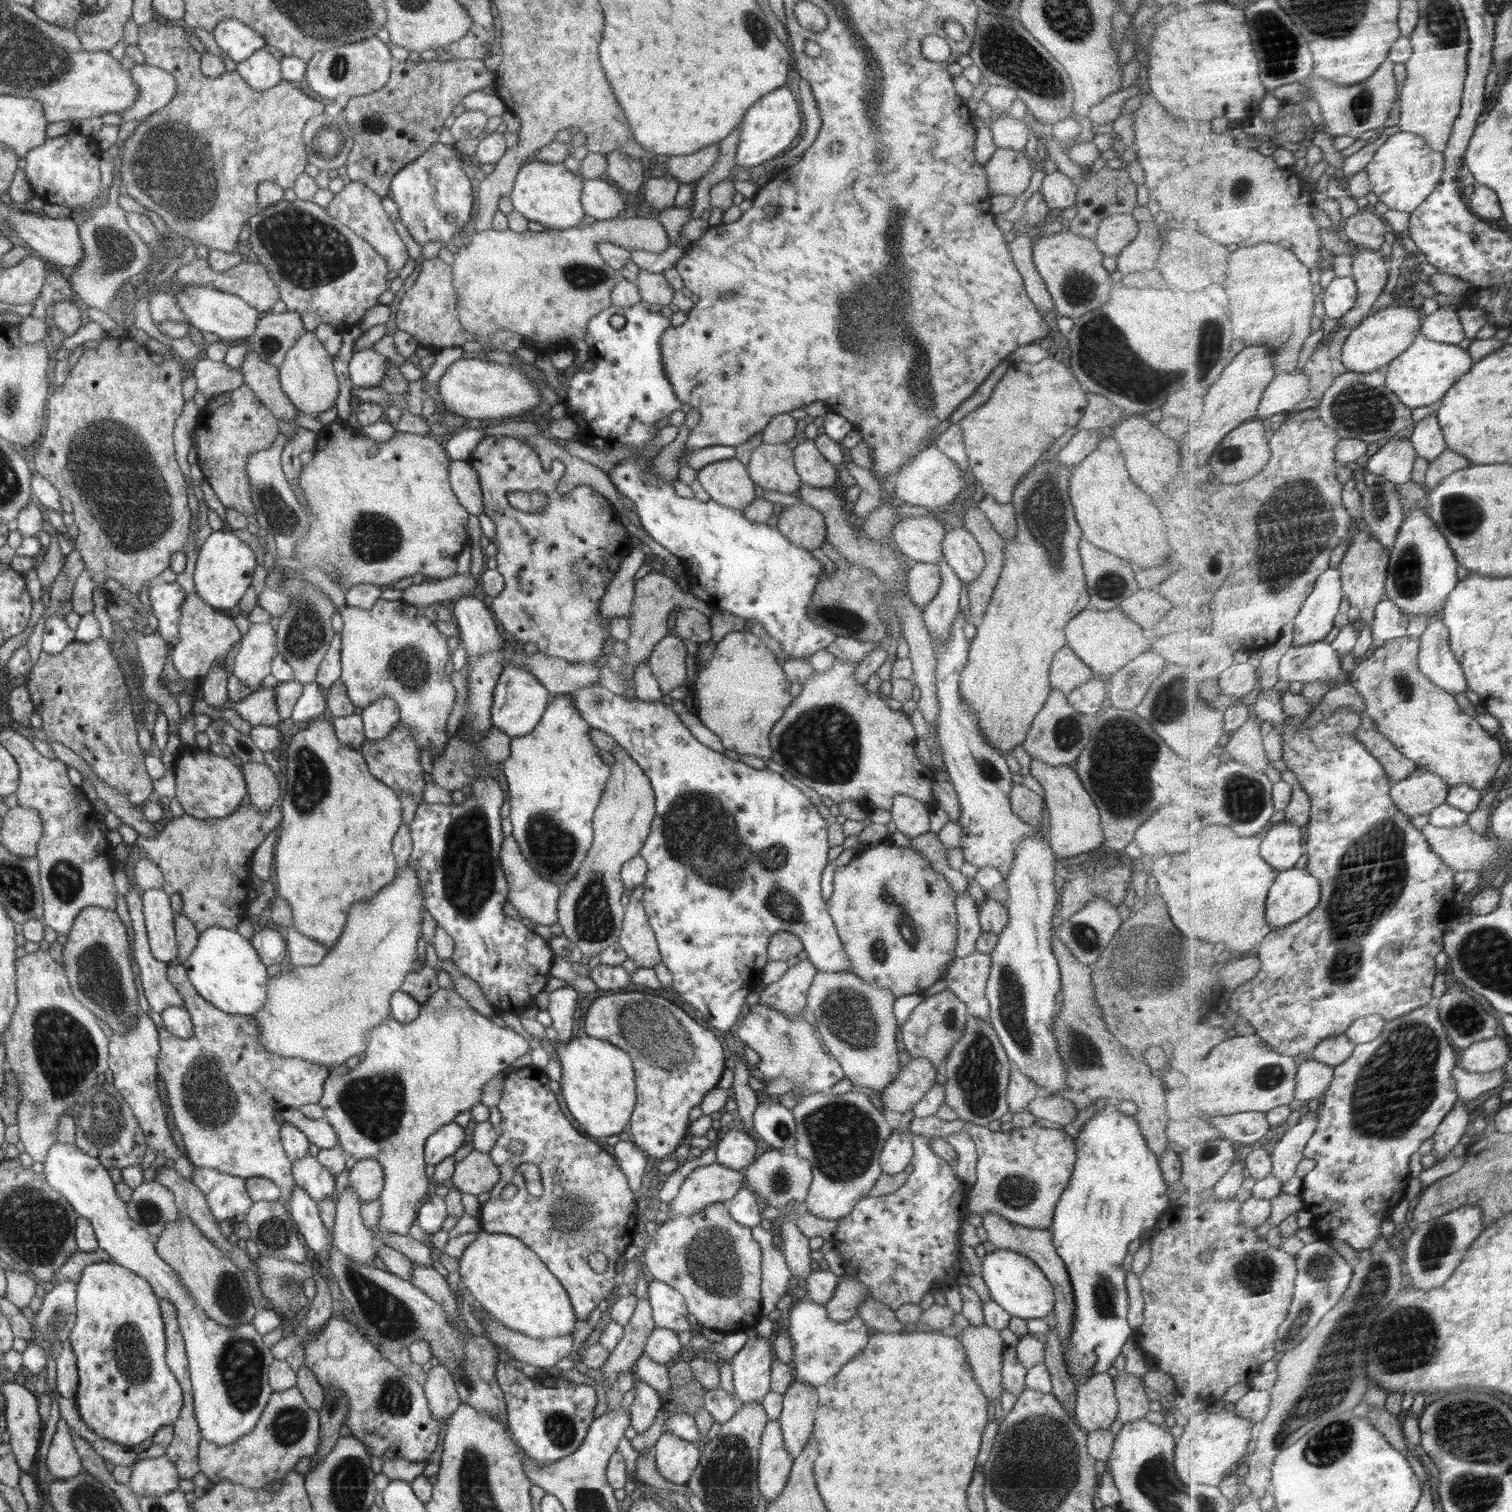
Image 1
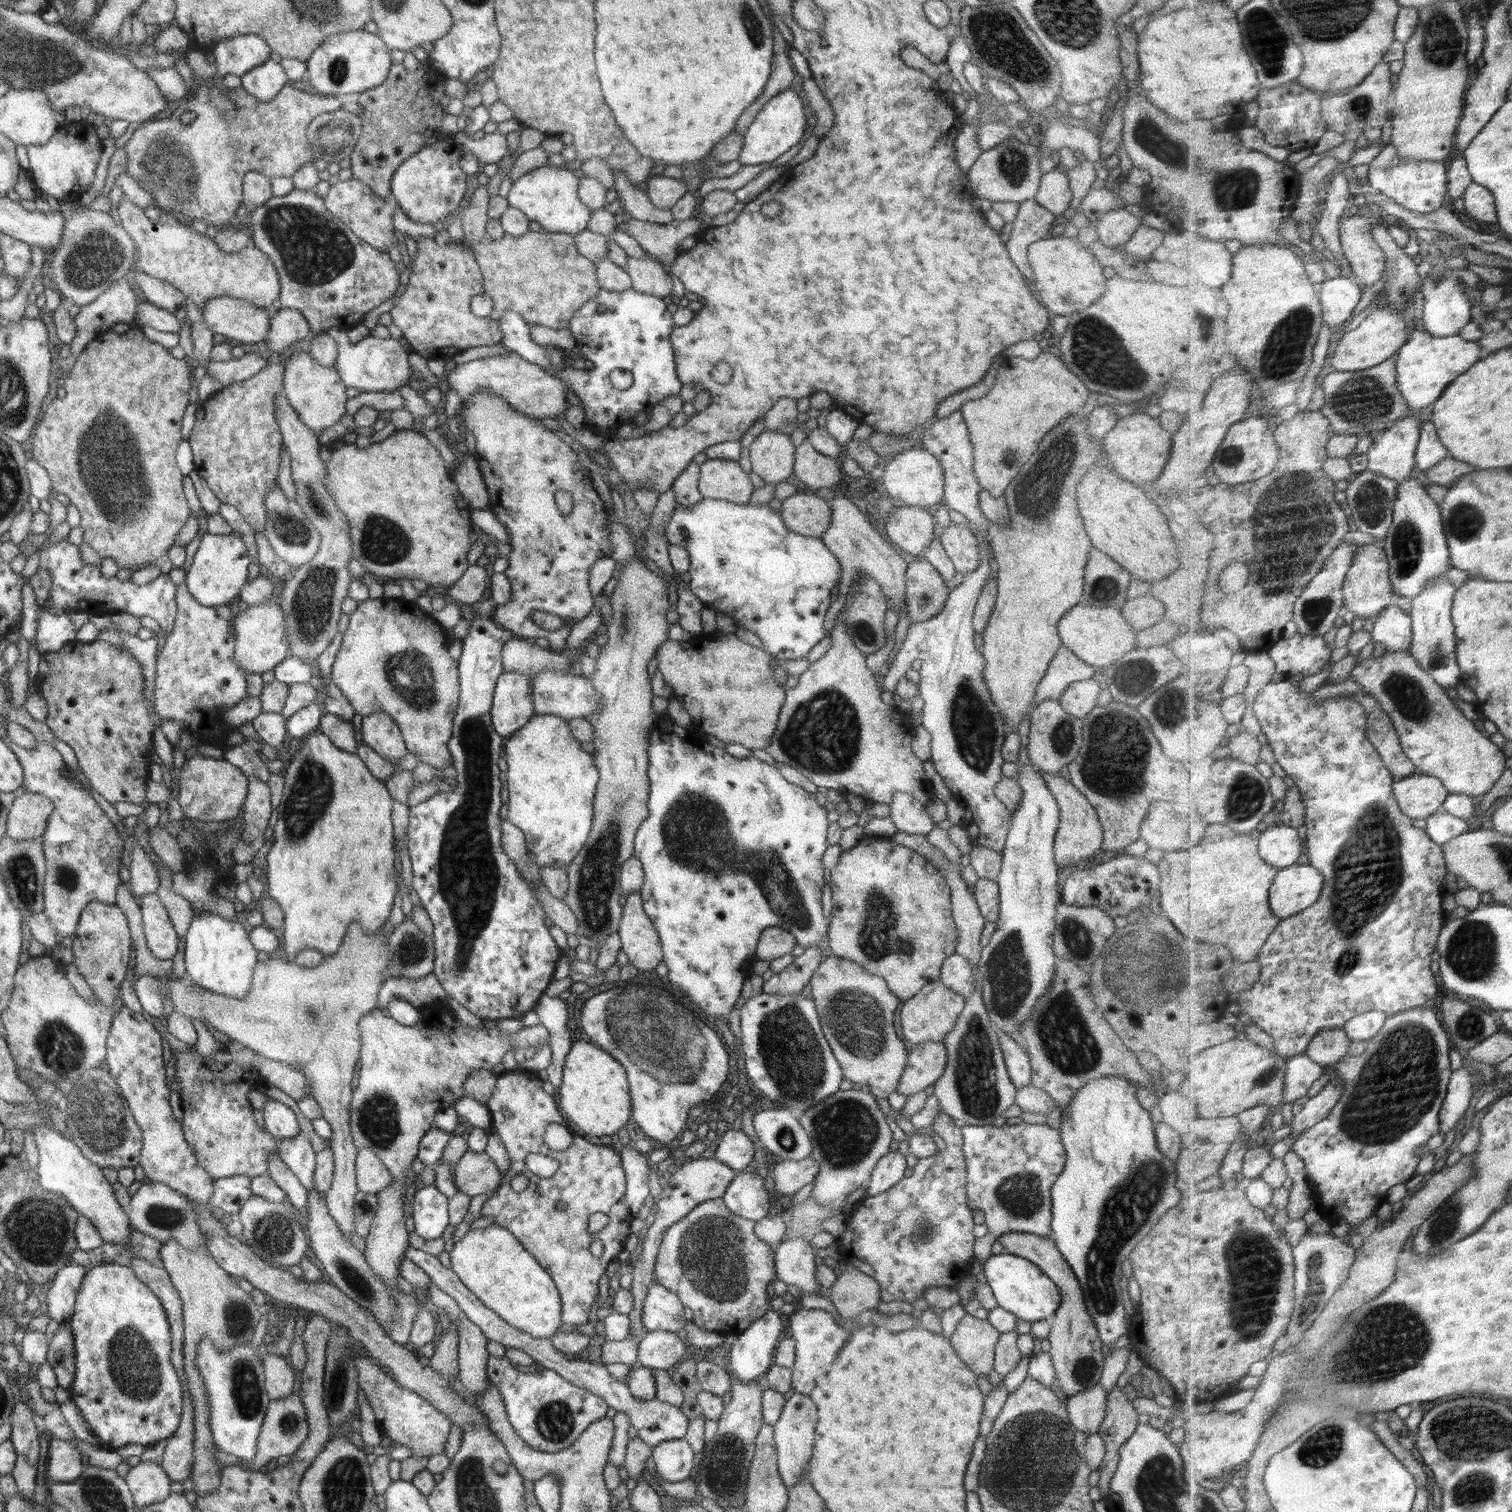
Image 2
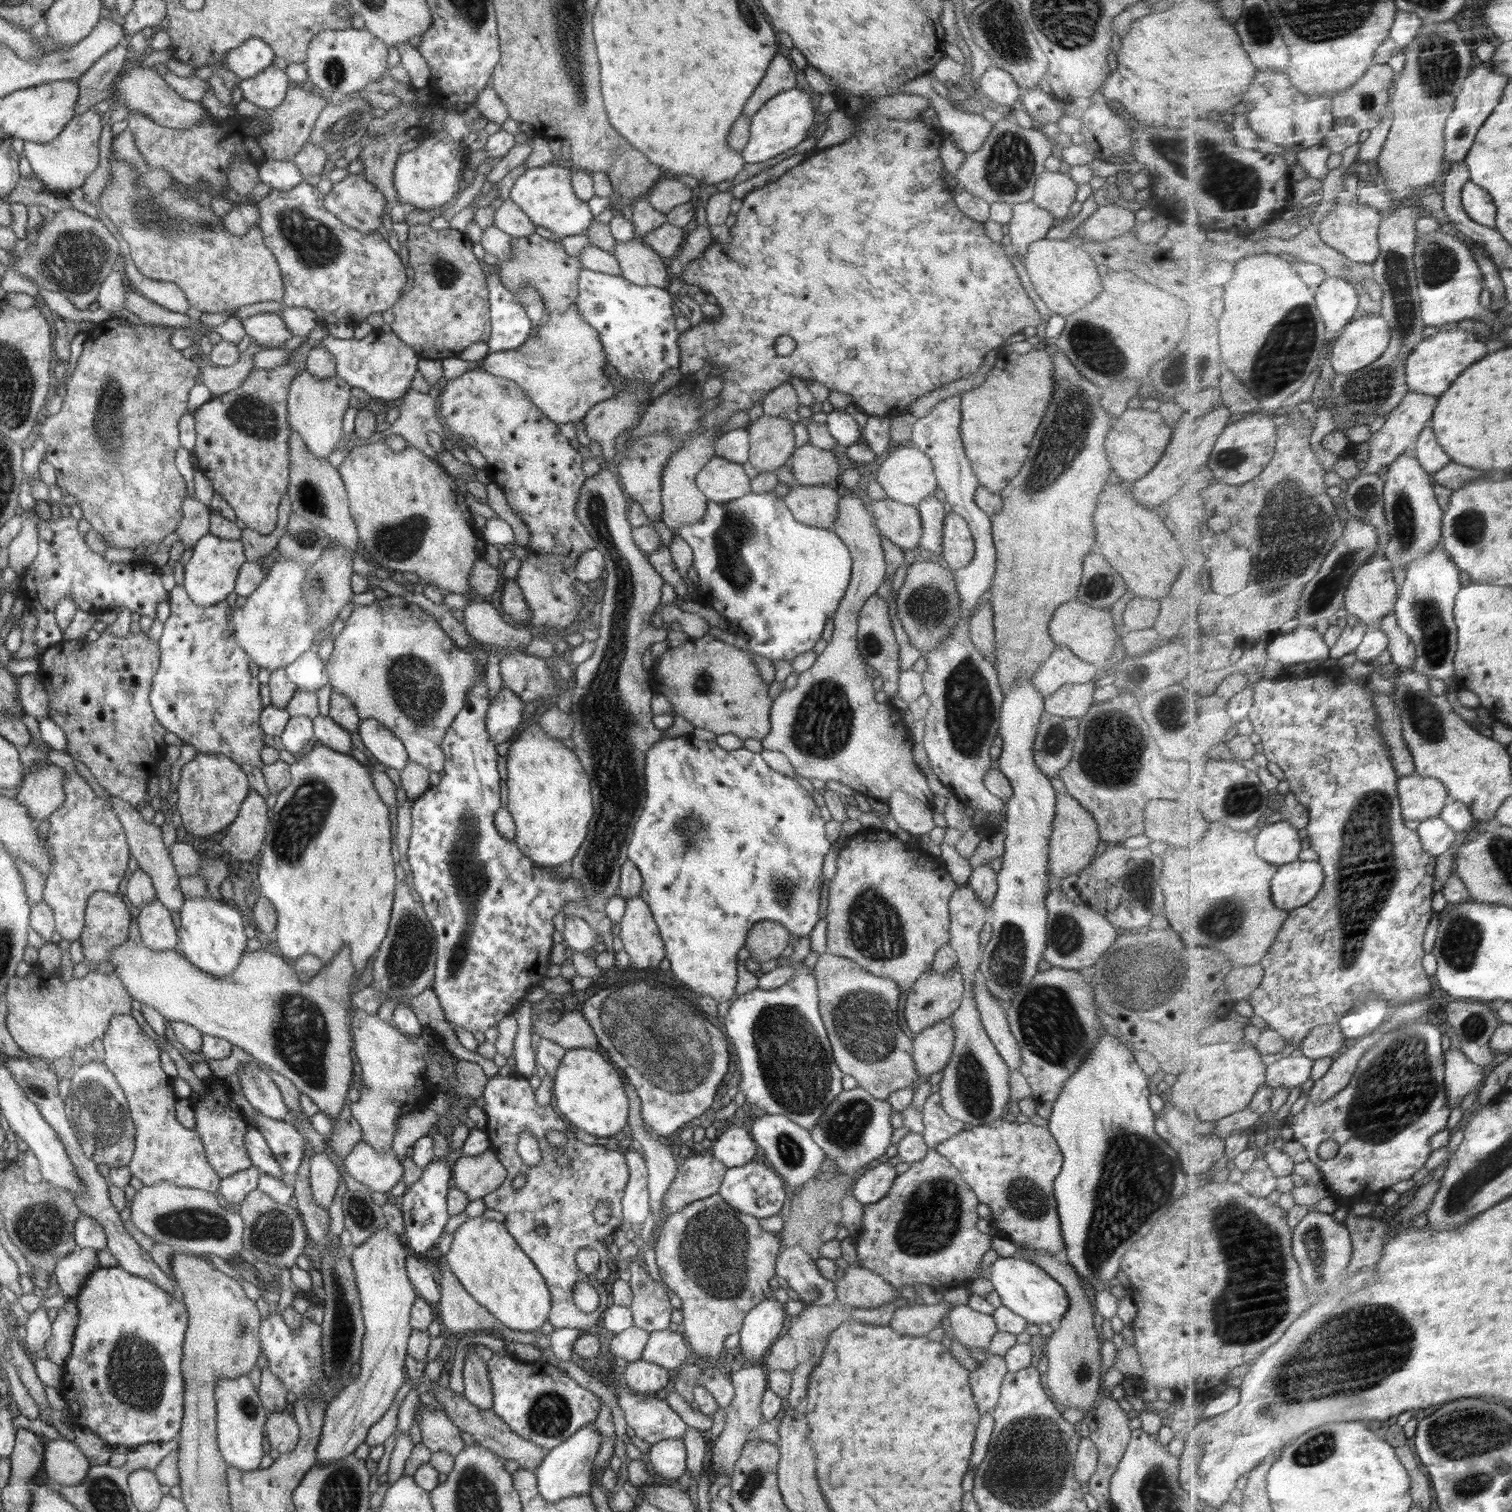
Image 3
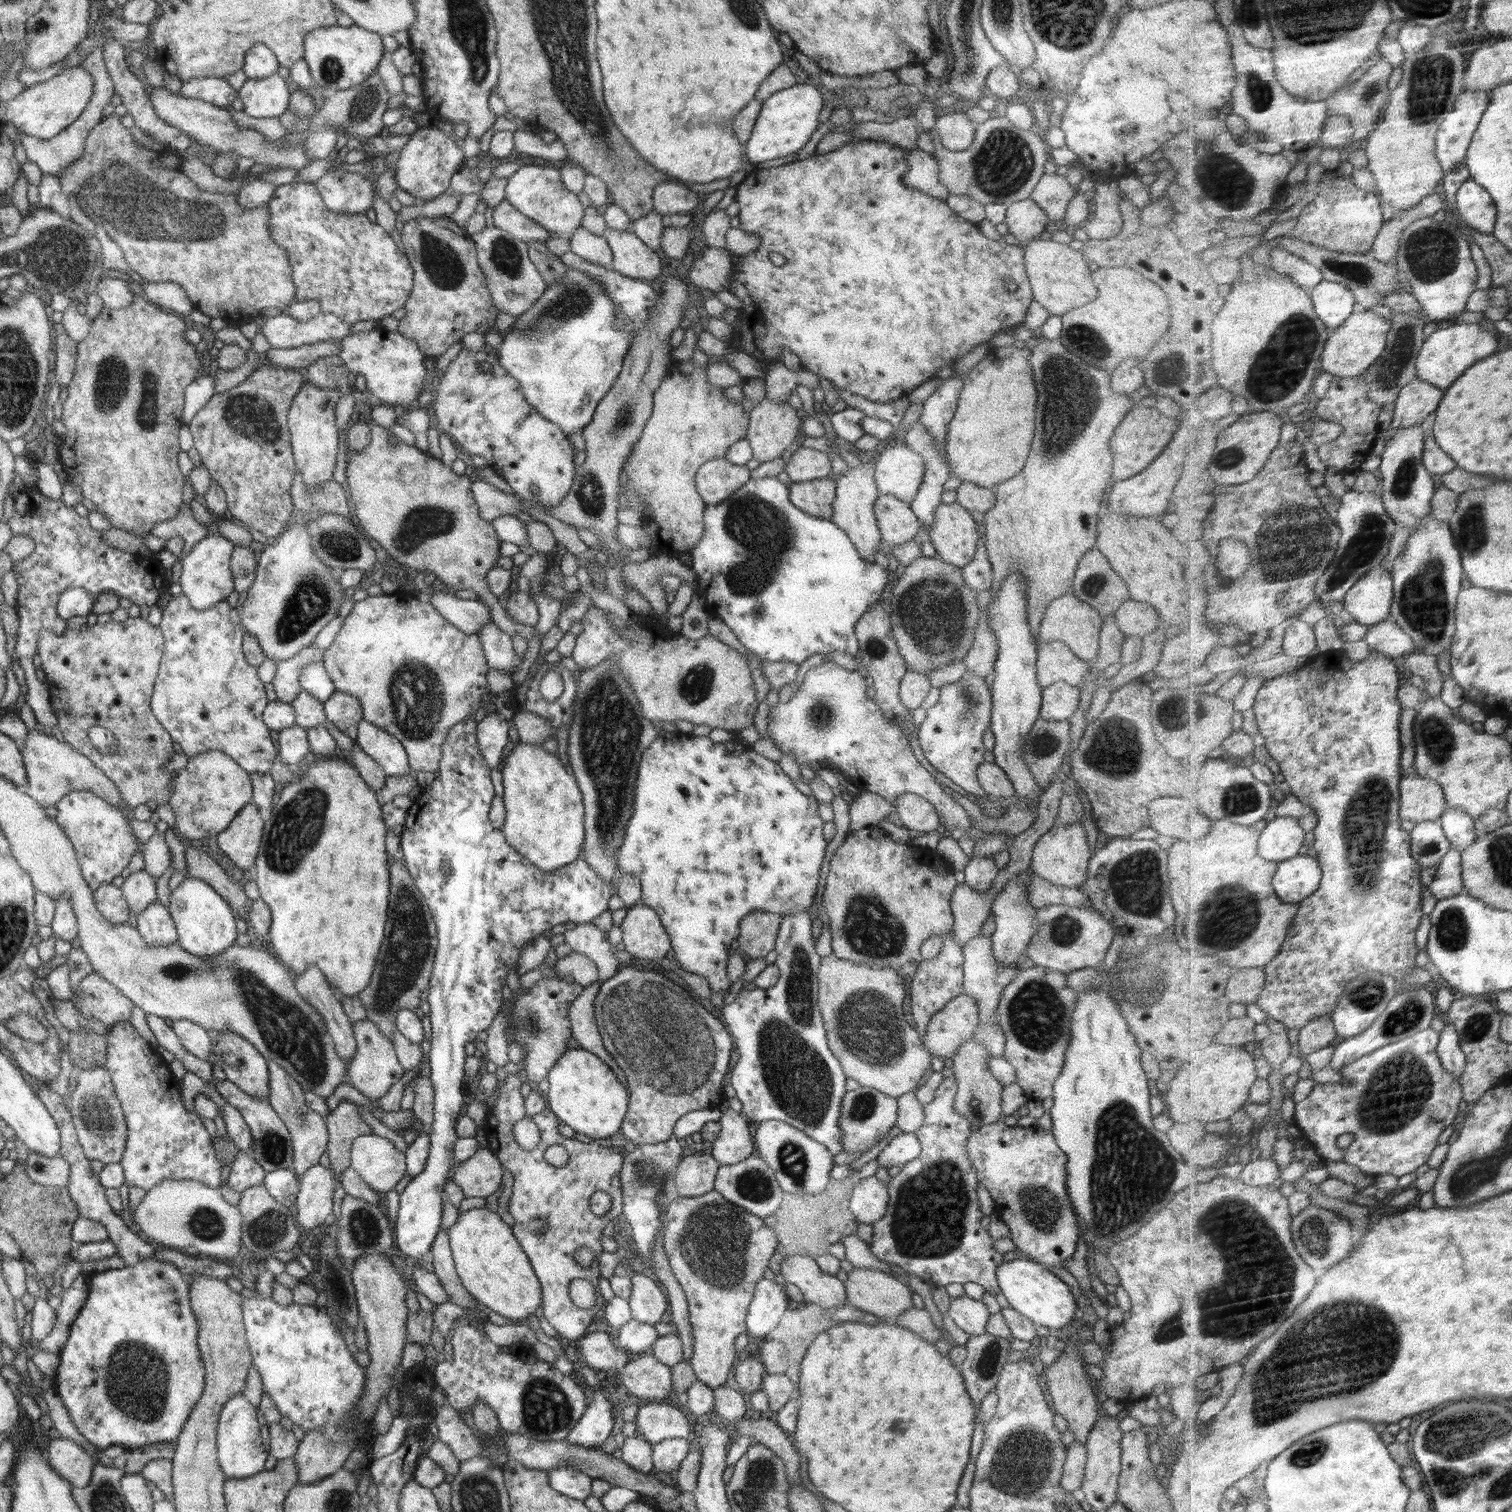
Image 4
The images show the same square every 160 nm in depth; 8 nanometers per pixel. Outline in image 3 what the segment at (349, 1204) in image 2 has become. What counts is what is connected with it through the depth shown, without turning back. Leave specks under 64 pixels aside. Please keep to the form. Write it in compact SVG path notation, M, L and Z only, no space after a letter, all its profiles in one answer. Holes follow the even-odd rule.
M129 936L127 939L122 943L119 944L118 946L115 946L113 950L111 950L111 956L109 956L109 962L111 962L114 966L116 966L116 972L114 973L116 977L118 977L122 982L124 988L126 988L126 991L128 994L130 994L130 997L133 1000L138 1001L140 1004L147 1004L148 1006L151 1006L152 1008L155 1008L162 1016L165 1016L168 1021L180 1021L180 1022L185 1022L186 1024L190 1024L194 1026L194 1028L197 1028L200 1032L209 1034L210 1036L216 1036L216 1038L224 1038L224 1040L228 1040L228 1042L231 1042L233 1045L239 1046L242 1048L242 1050L245 1050L248 1052L248 1054L251 1054L256 1058L256 1060L260 1060L262 1064L266 1064L266 1066L270 1066L269 1068L274 1070L274 1072L278 1072L278 1074L282 1074L282 1076L285 1076L288 1078L288 1080L291 1080L298 1088L298 1090L302 1093L305 1094L306 1096L310 1097L310 1100L316 1104L316 1106L319 1108L319 1112L323 1112L324 1114L327 1114L333 1121L333 1126L334 1126L334 1120L337 1120L337 1118L341 1115L344 1103L347 1101L348 1098L348 1089L351 1086L352 1083L352 1077L353 1077L353 1056L351 1055L351 1049L353 1048L353 1036L351 1035L351 1016L349 1014L352 1014L350 1011L350 1008L352 1008L352 1002L350 1002L350 989L352 986L354 986L354 983L357 983L357 978L355 977L355 968L353 967L352 961L351 961L352 954L350 952L349 946L344 945L342 947L342 950L334 956L334 958L326 965L324 965L321 969L320 972L317 975L314 975L312 978L309 978L306 982L302 981L297 977L297 974L293 970L293 965L291 962L289 962L287 959L284 957L277 956L276 954L272 954L266 949L258 949L258 951L244 951L243 957L240 959L240 964L234 969L234 972L230 976L212 976L211 974L208 974L207 972L201 971L197 966L194 966L187 958L184 958L184 955L178 951L177 949L175 950L165 950L164 952L156 952L155 950L150 950L144 943L142 942L135 942L135 940L131 940Z

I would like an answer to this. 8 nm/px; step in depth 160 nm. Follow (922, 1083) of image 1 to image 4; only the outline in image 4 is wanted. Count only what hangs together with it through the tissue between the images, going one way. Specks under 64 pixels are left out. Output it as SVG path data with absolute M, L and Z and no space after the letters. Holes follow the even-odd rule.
M962 992L954 997L942 1011L932 1015L927 1026L927 1032L921 1037L923 1045L931 1056L948 1059L953 1056L957 1048L979 1031L979 1011L974 999Z

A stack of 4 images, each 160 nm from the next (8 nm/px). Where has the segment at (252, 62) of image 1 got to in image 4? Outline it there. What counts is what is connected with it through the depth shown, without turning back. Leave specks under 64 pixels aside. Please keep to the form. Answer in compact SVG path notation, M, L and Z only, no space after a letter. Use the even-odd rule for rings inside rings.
M276 72L268 78L247 78L236 94L244 105L242 113L254 118L272 118L287 111L293 88Z

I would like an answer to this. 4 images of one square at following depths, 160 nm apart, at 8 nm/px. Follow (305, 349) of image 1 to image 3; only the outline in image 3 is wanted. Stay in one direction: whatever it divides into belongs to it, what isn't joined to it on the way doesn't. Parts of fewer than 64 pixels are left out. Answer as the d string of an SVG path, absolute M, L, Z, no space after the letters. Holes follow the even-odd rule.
M307 369L298 371L292 379L287 398L287 422L318 460L328 461L328 456L345 436L343 418L349 407L351 390L342 378L316 379Z

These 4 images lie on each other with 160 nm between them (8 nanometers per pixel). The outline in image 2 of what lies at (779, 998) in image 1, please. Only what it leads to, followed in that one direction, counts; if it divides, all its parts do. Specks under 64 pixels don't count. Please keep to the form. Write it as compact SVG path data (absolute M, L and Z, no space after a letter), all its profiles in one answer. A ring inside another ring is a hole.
M809 946L784 970L773 973L768 980L764 981L763 992L770 995L796 996L802 994L804 986L810 982L824 956L821 948Z

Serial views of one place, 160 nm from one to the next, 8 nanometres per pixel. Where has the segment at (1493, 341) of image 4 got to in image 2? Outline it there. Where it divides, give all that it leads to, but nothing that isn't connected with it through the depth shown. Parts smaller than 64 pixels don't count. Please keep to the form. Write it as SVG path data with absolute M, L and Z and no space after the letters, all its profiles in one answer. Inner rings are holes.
M1422 326L1414 331L1411 340L1399 352L1399 386L1412 410L1428 409L1444 396L1458 376L1468 372L1482 360L1483 346L1471 338L1464 340L1460 334L1434 336Z

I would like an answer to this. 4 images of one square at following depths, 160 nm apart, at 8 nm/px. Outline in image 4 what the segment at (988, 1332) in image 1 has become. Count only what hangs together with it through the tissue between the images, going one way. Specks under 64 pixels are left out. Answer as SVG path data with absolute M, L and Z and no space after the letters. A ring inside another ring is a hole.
M966 1294L952 1298L947 1313L956 1326L969 1335L980 1335L986 1331L991 1314L982 1301L972 1299Z

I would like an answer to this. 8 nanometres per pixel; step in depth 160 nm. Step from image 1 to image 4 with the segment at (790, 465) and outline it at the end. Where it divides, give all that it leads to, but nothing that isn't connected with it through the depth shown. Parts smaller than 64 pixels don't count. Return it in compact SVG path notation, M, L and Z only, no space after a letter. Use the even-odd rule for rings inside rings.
M765 396L749 414L750 426L745 440L758 462L782 456L799 434L797 411L788 403L776 403Z

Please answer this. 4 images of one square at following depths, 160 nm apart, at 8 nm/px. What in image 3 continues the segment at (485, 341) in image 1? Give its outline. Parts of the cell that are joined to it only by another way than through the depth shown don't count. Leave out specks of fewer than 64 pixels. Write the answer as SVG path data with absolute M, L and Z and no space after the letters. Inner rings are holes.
M666 222L651 230L648 234L638 237L642 243L649 246L660 256L673 259L685 243L686 236L682 228ZM536 232L525 237L512 237L511 243L511 257L496 262L500 282L511 293L529 282L540 293L547 311L558 314L565 312L579 295L579 276L583 268L579 258L569 255L560 239L549 240Z

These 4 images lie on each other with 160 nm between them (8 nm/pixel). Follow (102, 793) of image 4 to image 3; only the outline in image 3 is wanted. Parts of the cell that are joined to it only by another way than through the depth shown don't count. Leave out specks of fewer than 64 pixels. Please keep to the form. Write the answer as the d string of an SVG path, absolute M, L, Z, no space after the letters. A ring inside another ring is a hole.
M48 759L36 761L30 769L26 769L14 797L29 810L36 822L48 819L64 802L62 776L62 770ZM111 796L112 802L110 806L117 814L122 823L127 843L129 844L129 853L138 862L138 867L147 876L150 876L154 891L156 891L156 899L160 901L170 912L179 912L182 908L184 896L179 889L179 877L172 865L172 859L169 856L167 846L162 842L161 827L155 823L146 822L142 815L127 800L122 800L117 796Z

